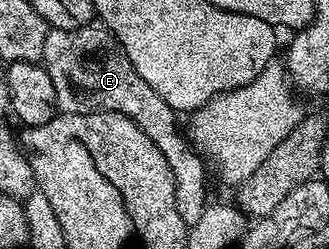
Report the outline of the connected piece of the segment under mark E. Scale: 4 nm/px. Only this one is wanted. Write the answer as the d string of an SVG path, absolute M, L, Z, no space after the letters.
M91 22L76 30L50 28L44 38L41 63L52 78L52 86L56 86L59 113L68 116L89 112L124 114L136 122L136 126L140 126L140 130L144 130L152 142L156 142L174 175L176 210L180 210L180 218L184 218L187 226L198 222L208 205L203 157L184 134L182 137L178 130L179 117L174 109L164 102L164 98L160 98L160 94L156 94L156 90L152 90L152 86L148 86L148 82L144 82L144 78L140 78L140 74L136 74L118 39L98 22Z

